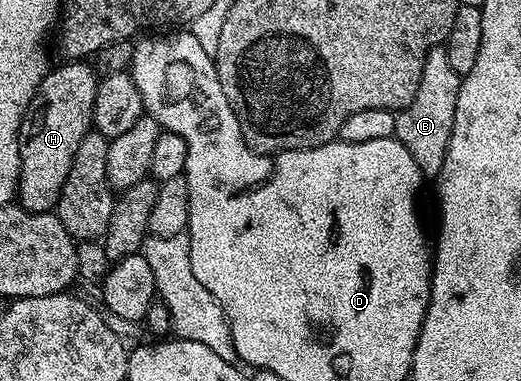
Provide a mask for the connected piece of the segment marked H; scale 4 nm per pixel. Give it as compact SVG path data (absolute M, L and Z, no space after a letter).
M75 59L63 64L67 65L52 68L45 75L19 128L17 201L34 213L49 213L58 206L61 187L65 187L69 167L73 167L73 155L77 155L81 139L93 129L91 120L100 78L86 60Z

